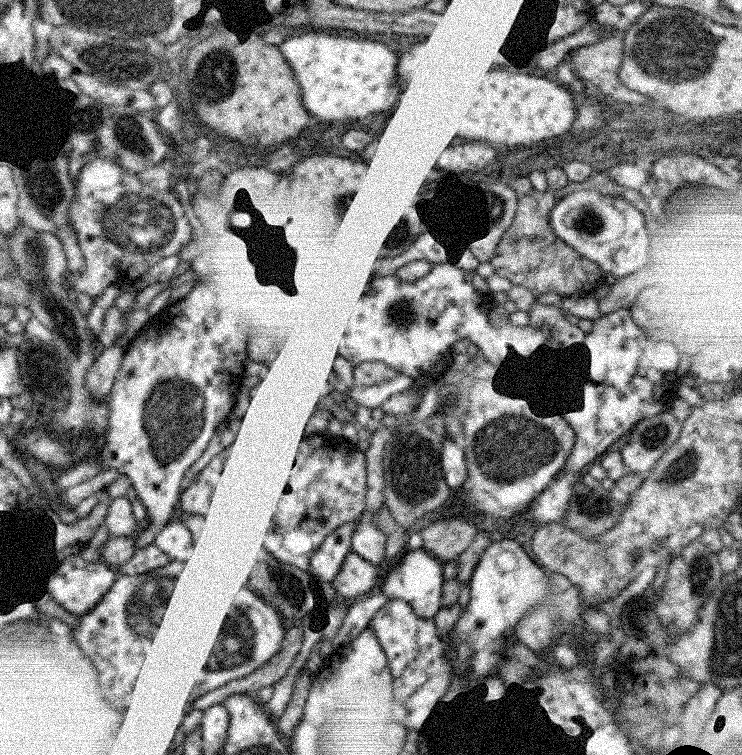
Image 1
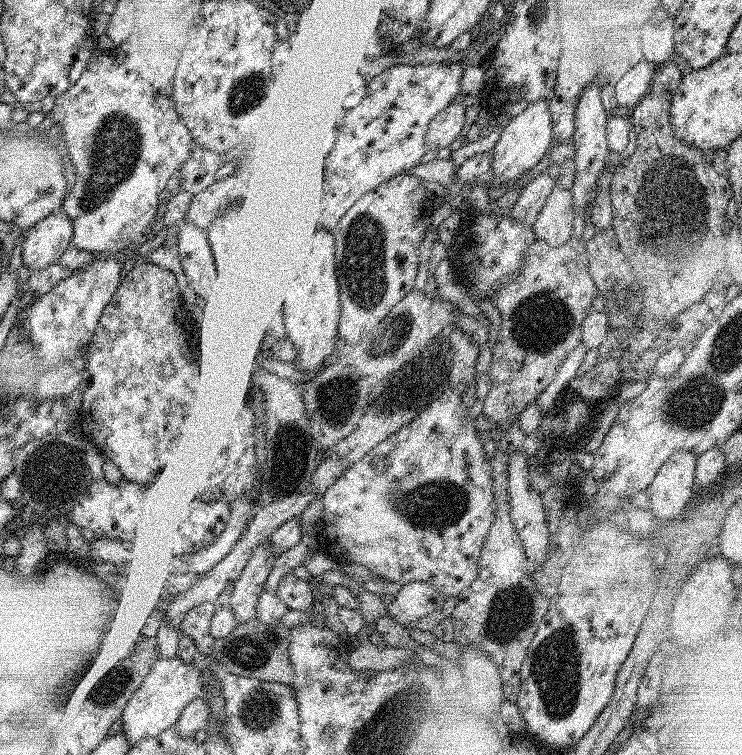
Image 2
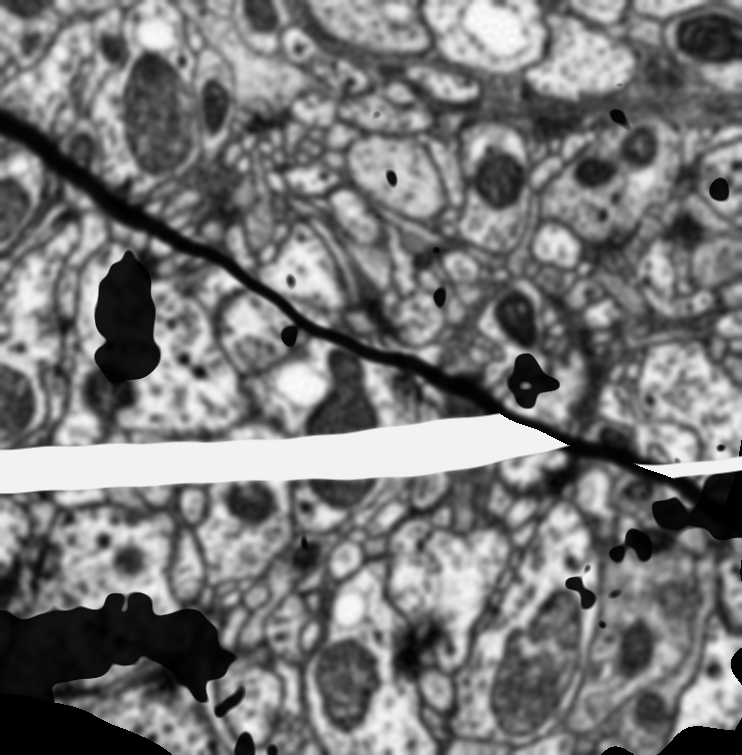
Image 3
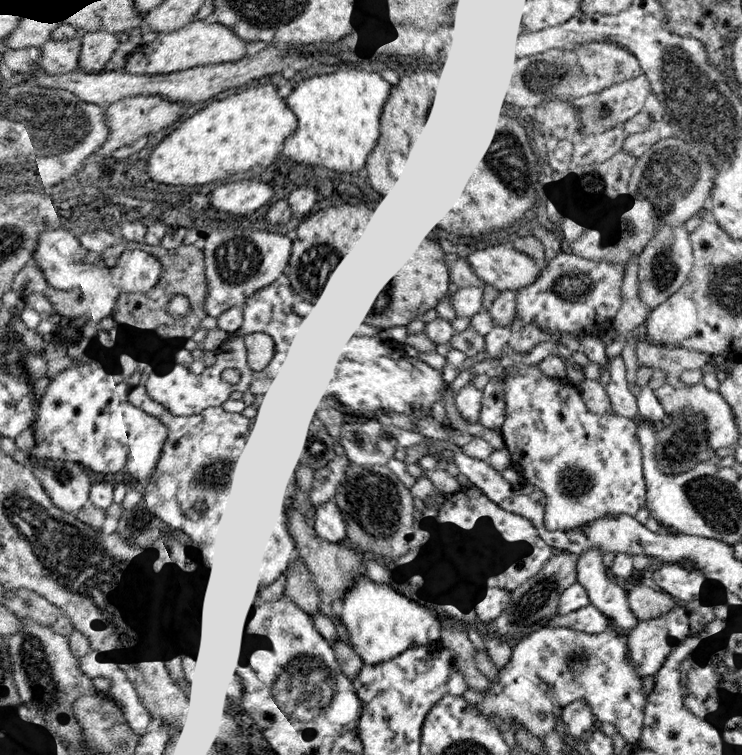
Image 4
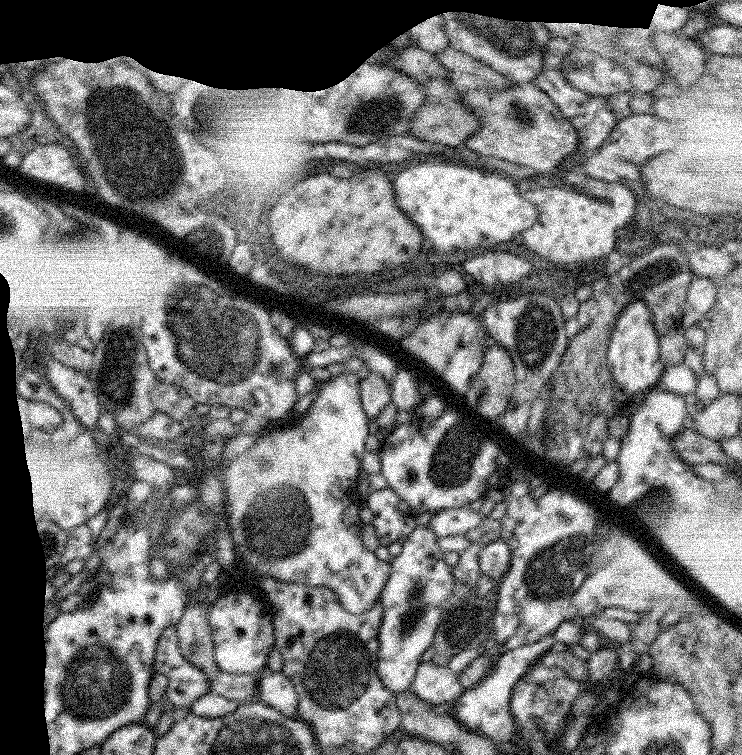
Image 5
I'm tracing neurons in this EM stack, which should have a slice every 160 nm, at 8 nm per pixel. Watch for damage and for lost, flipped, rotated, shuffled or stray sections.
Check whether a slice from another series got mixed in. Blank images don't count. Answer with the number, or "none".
2

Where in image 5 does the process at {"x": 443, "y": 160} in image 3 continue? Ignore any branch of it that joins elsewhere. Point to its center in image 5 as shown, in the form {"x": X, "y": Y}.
{"x": 493, "y": 390}

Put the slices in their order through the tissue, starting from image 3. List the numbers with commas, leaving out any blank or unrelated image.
3, 5, 1, 4

